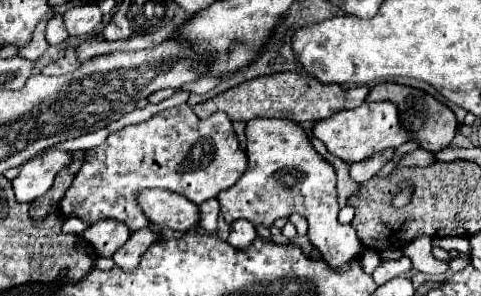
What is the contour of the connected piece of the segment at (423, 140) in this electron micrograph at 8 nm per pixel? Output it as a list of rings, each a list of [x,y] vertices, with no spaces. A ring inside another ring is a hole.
[[[378,83],[376,87],[372,87],[372,91],[368,93],[366,101],[390,101],[398,107],[398,117],[402,127],[412,135],[412,141],[418,143],[420,149],[430,151],[430,153],[438,153],[446,147],[450,147],[458,123],[454,113],[440,101],[436,101],[432,95],[426,95],[418,89],[406,87],[406,85],[398,85],[398,83]]]

